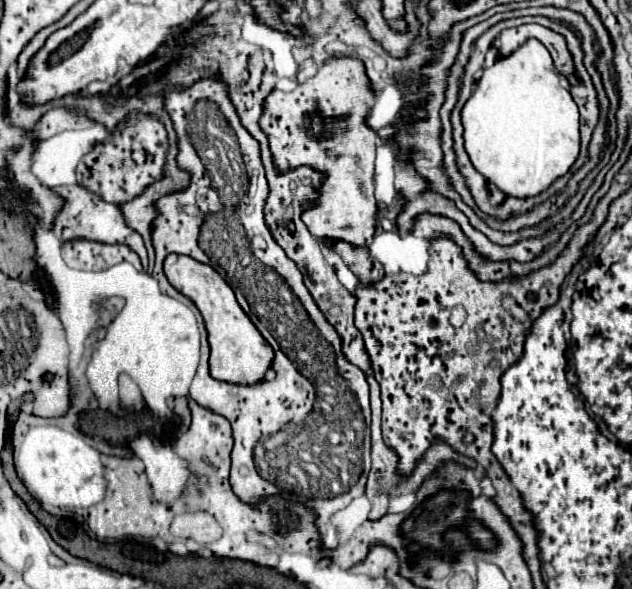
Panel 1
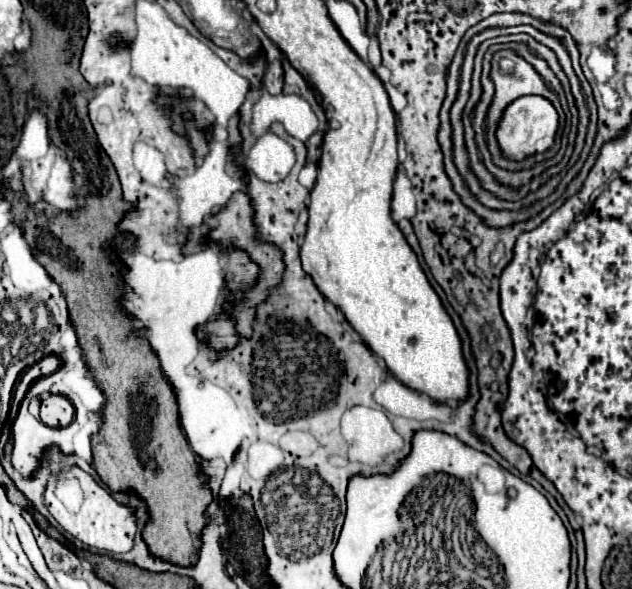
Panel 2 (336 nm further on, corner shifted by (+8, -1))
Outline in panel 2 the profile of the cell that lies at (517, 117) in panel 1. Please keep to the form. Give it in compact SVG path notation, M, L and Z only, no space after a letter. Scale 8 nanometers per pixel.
M527 95L527 97L519 97L515 99L503 113L503 119L499 123L497 129L497 139L499 145L503 149L503 155L509 159L525 159L537 151L545 151L553 145L555 139L555 131L559 125L559 117L557 111L553 109L553 105L539 95Z

